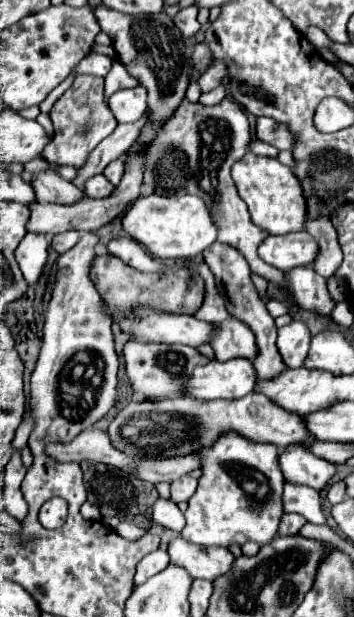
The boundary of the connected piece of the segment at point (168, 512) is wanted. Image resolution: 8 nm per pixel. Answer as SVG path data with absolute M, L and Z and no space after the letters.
M158 498L154 504L154 522L168 530L180 532L184 528L184 514L180 512L180 508L174 502Z

